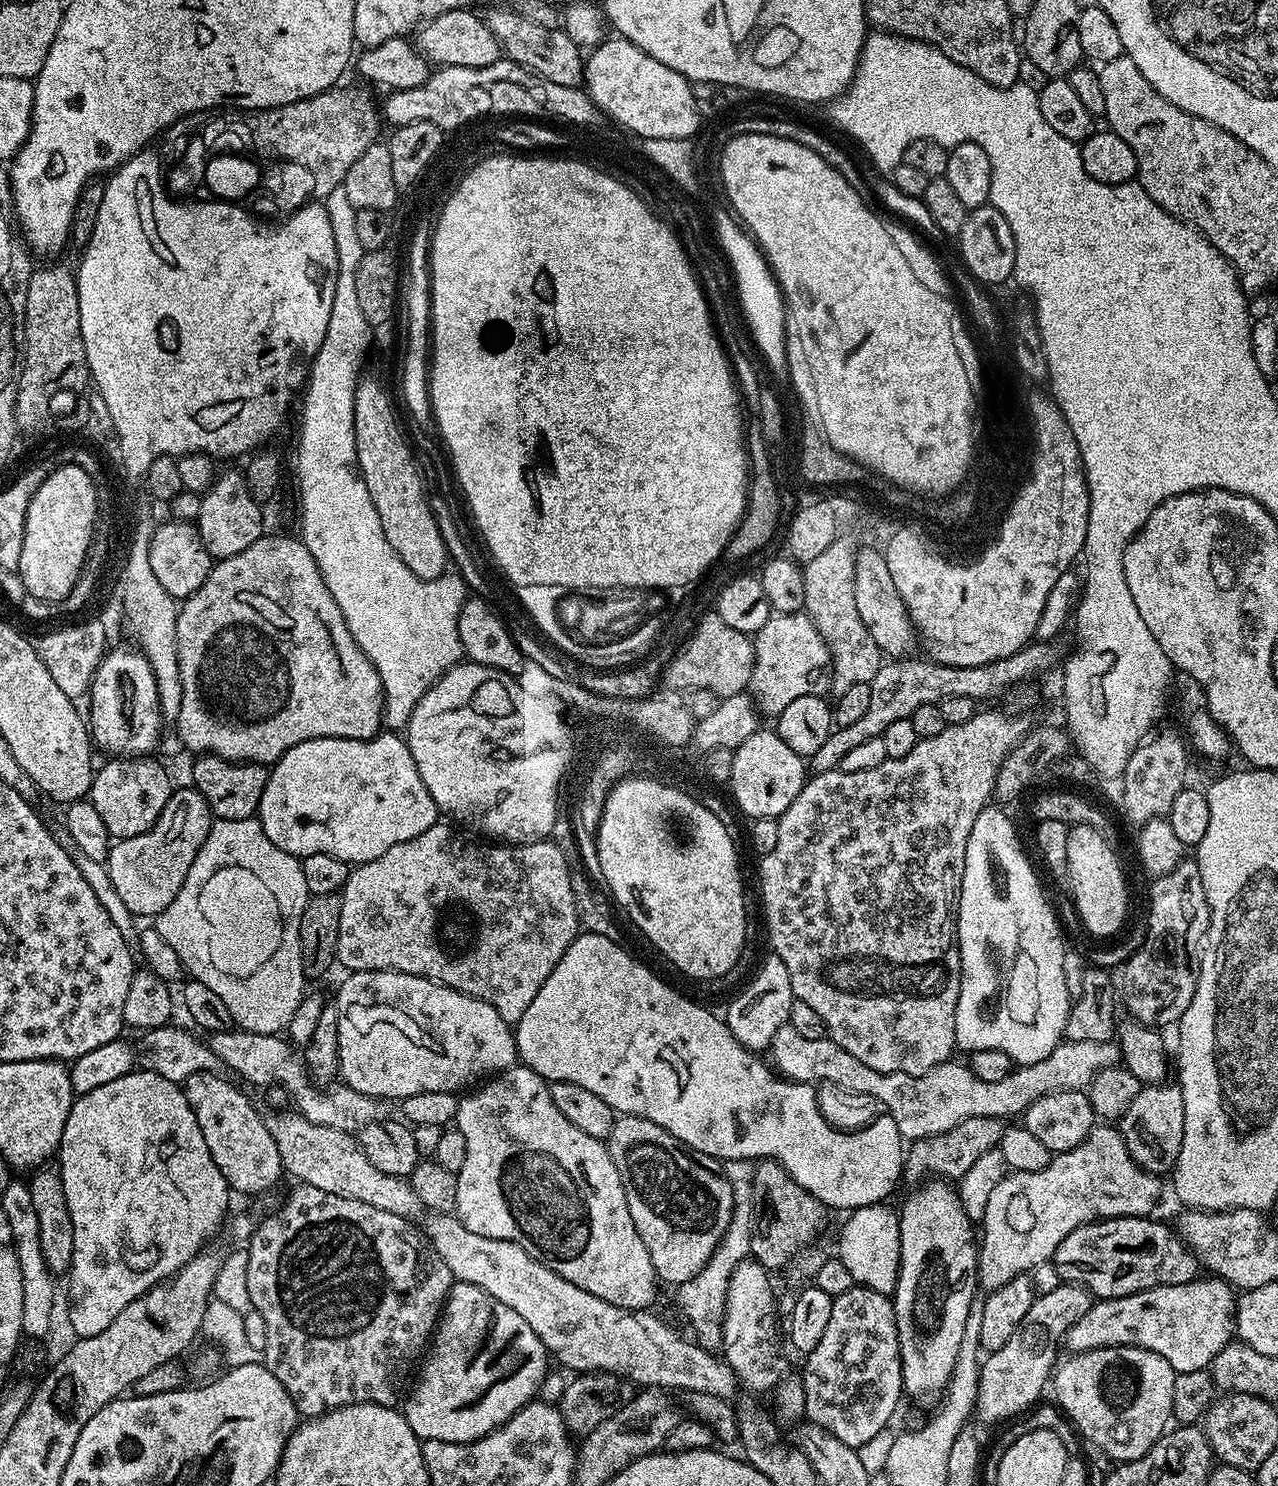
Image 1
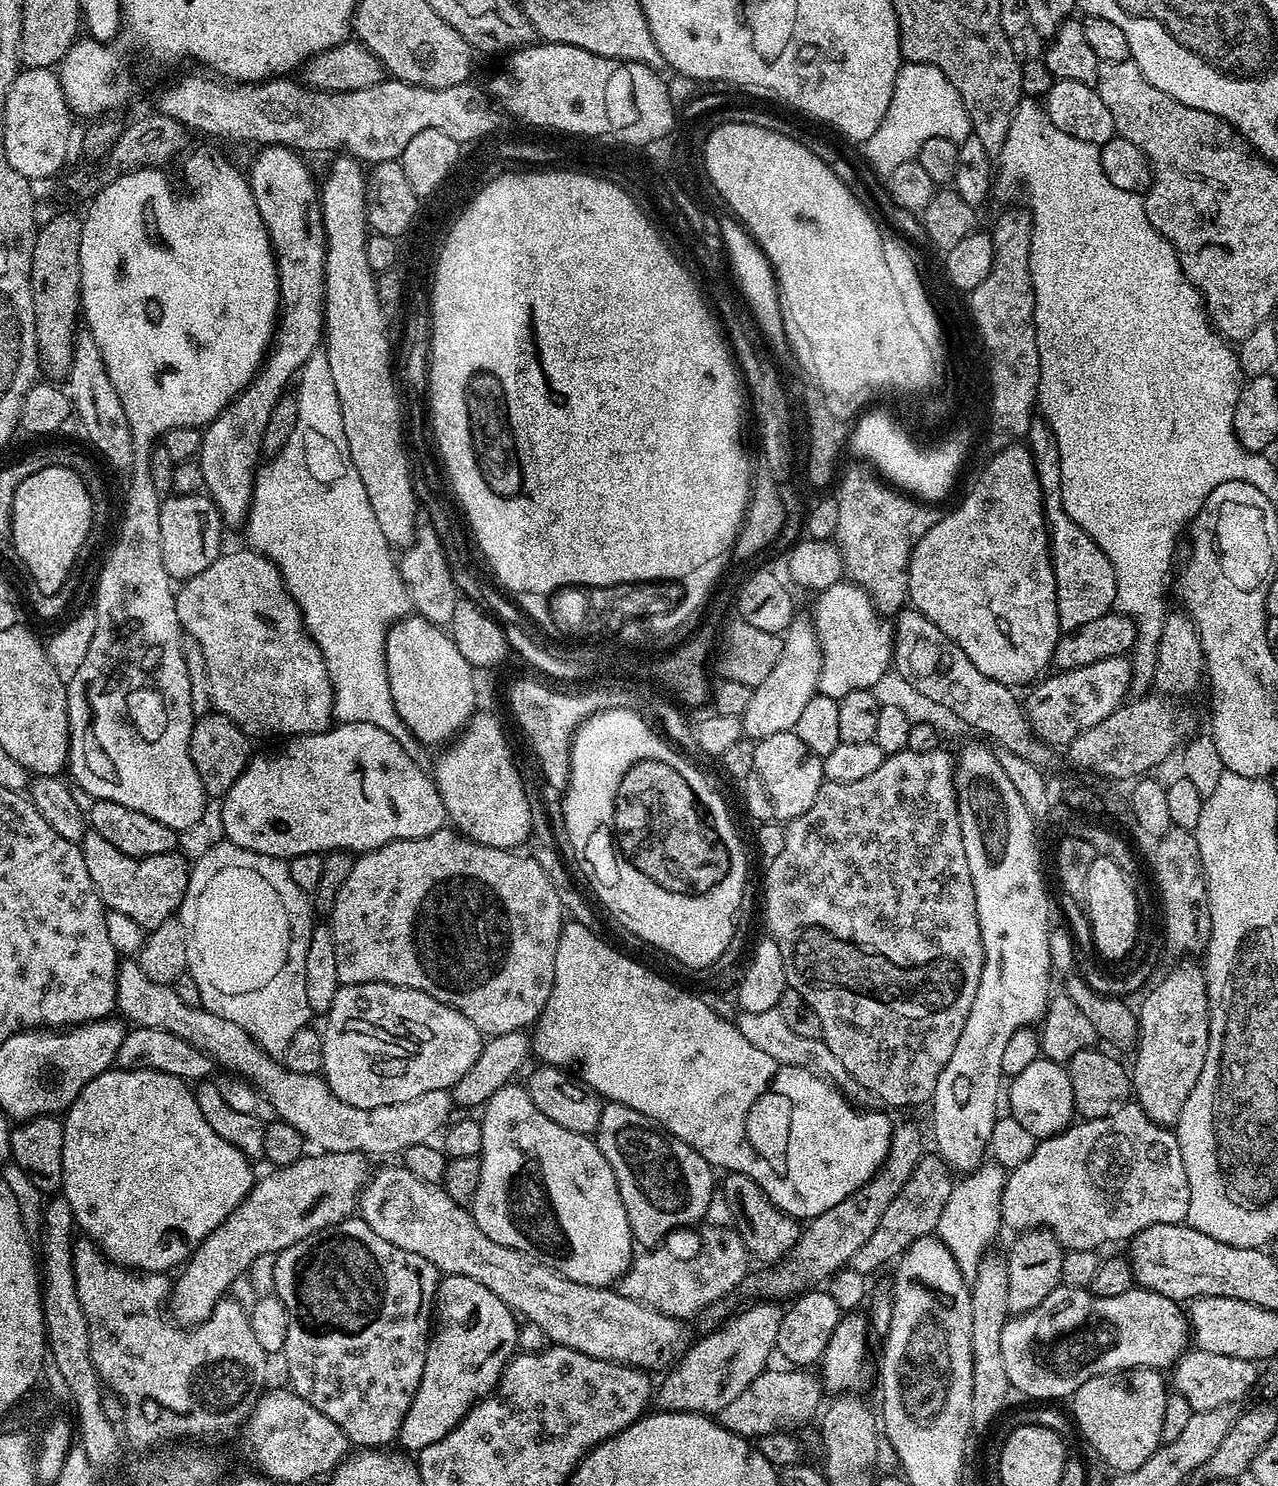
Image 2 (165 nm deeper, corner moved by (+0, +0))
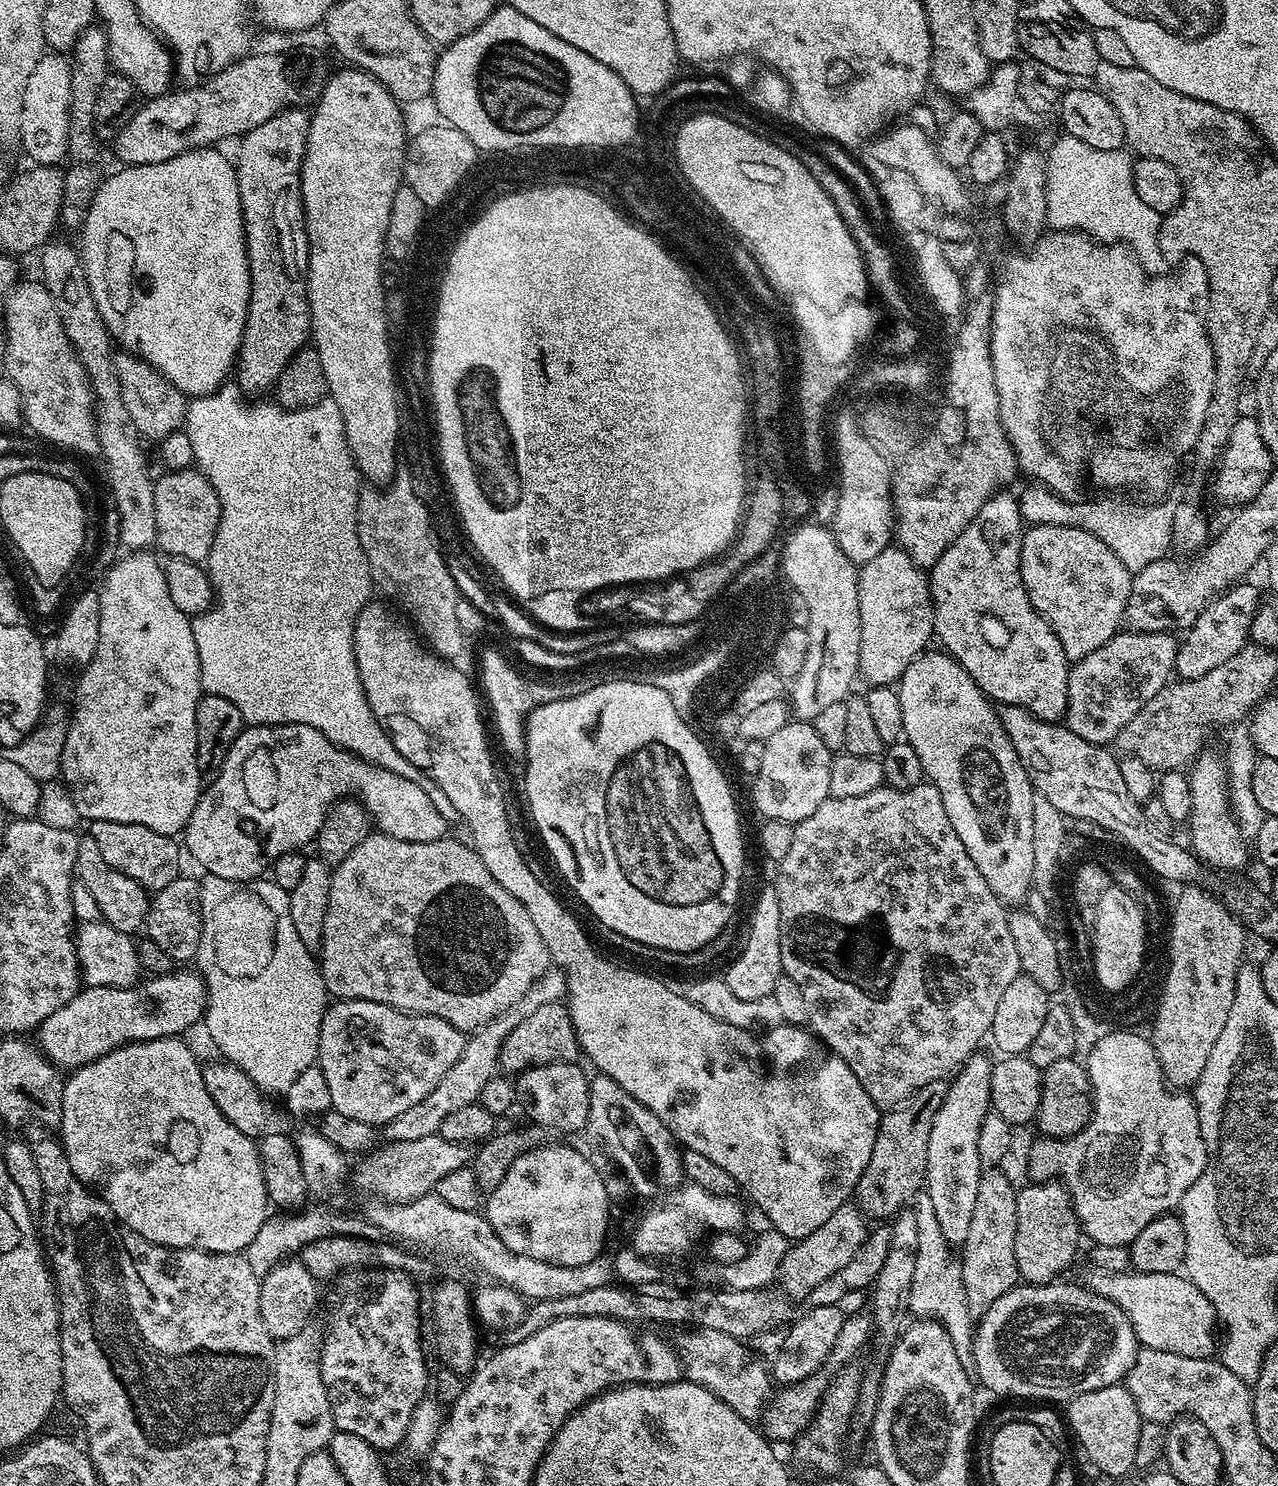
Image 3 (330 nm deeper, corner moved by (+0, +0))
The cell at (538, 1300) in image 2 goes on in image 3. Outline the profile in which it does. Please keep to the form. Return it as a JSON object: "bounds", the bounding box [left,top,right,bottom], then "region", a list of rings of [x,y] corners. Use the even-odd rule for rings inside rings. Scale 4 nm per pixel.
{"bounds":[674,1330,774,1422],"region":[[[684,1330],[680,1336],[680,1341],[675,1341],[674,1347],[680,1354],[680,1363],[682,1372],[687,1379],[692,1380],[698,1386],[702,1386],[706,1390],[710,1390],[710,1394],[714,1394],[718,1398],[722,1398],[722,1402],[726,1402],[726,1406],[730,1406],[739,1416],[747,1420],[756,1422],[763,1417],[764,1409],[768,1407],[769,1400],[774,1395],[774,1381],[770,1375],[769,1369],[760,1360],[755,1360],[748,1353],[749,1345],[743,1340],[735,1340],[730,1334],[722,1334],[719,1330]]]}

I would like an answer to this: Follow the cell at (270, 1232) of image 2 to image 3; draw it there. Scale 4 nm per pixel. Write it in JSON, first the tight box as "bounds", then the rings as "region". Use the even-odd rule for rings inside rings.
{"bounds":[354,1134,470,1204],"region":[[[439,1134],[426,1138],[414,1138],[414,1142],[393,1140],[383,1146],[359,1157],[360,1165],[357,1168],[355,1165],[354,1176],[356,1172],[356,1184],[365,1192],[366,1197],[388,1201],[389,1204],[410,1203],[412,1200],[420,1199],[435,1190],[438,1182],[442,1182],[442,1178],[446,1178],[446,1174],[450,1174],[459,1168],[469,1167],[470,1164],[469,1145],[446,1142],[446,1138],[442,1138]]]}

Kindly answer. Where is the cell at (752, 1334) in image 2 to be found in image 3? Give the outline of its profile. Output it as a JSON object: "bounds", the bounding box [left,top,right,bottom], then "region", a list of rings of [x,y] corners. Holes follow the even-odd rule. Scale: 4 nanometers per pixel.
{"bounds":[778,1203,869,1301],"region":[[[855,1203],[838,1206],[838,1210],[834,1210],[834,1214],[830,1214],[830,1218],[826,1218],[826,1222],[822,1222],[822,1226],[814,1230],[814,1234],[795,1241],[789,1247],[786,1258],[782,1258],[778,1277],[779,1291],[783,1292],[789,1301],[807,1301],[808,1295],[814,1290],[814,1286],[818,1286],[818,1282],[826,1282],[830,1274],[842,1270],[842,1266],[846,1266],[846,1262],[850,1262],[850,1258],[858,1254],[869,1231],[869,1221]]]}

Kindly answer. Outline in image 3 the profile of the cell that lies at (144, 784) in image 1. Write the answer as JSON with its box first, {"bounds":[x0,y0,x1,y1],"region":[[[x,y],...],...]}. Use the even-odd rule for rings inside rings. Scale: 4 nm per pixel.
{"bounds":[86,820,181,893],"region":[[[93,820],[87,825],[86,832],[94,838],[94,842],[98,842],[98,850],[101,851],[102,858],[106,858],[106,862],[110,862],[114,870],[126,874],[126,878],[134,878],[134,882],[148,889],[149,893],[162,891],[181,875],[181,845],[171,836],[158,834],[158,830],[150,830],[146,826],[138,826],[130,822]]]}

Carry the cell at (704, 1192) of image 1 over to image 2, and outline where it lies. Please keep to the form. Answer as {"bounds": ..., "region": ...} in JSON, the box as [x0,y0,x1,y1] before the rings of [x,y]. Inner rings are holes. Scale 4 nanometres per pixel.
{"bounds":[594,1102,714,1250],"region":[[[611,1102],[604,1105],[594,1139],[606,1162],[610,1162],[610,1170],[614,1170],[632,1239],[641,1249],[651,1250],[663,1245],[675,1228],[696,1224],[707,1217],[714,1198],[714,1169],[702,1154],[686,1146],[686,1142],[661,1130],[653,1121],[638,1114],[638,1110]]]}

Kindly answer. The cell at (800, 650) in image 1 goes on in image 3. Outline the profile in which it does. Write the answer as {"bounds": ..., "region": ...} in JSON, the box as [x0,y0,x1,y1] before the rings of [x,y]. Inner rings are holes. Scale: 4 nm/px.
{"bounds":[858,546,934,686],"region":[[[889,546],[882,554],[858,568],[858,610],[860,611],[860,671],[872,686],[892,686],[933,643],[934,606],[930,576],[918,568],[899,546]]]}

